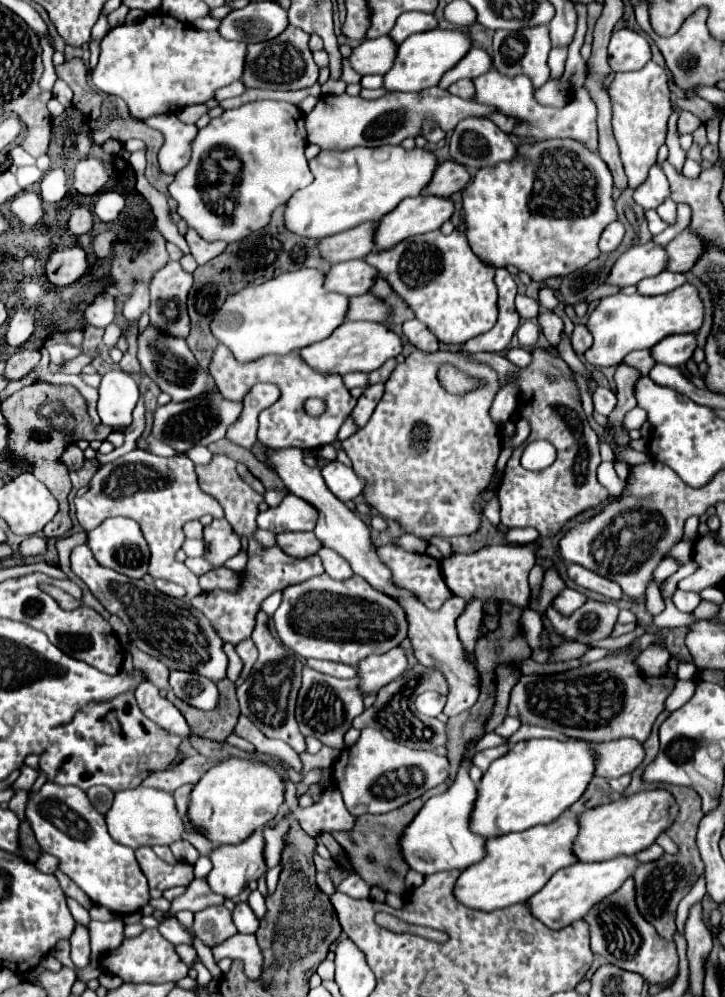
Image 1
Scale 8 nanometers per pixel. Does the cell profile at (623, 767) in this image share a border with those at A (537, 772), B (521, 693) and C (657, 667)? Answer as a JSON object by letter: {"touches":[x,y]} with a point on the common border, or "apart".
{"A":{"touches":[593,758]},"B":{"touches":[635,739]},"C":"apart"}

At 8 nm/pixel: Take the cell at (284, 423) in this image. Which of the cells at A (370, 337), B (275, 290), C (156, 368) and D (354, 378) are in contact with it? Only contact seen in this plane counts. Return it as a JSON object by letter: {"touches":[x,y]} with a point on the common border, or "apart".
{"A":{"touches":[314,369]},"B":{"touches":[256,359]},"C":{"touches":[213,379]},"D":{"touches":[343,383]}}

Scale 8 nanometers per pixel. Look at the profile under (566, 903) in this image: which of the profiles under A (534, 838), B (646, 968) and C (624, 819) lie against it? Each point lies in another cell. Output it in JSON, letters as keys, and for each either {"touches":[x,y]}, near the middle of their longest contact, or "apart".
{"A":{"touches":[549,879]},"B":{"touches":[607,895]},"C":{"touches":[606,859]}}

